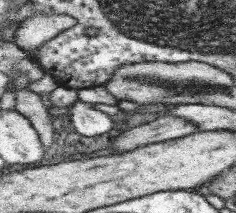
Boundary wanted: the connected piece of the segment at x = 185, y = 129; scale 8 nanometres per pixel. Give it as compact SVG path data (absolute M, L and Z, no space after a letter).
M170 116L158 117L150 123L125 131L111 140L112 154L126 153L153 143L170 141L195 134L200 127L191 120Z

